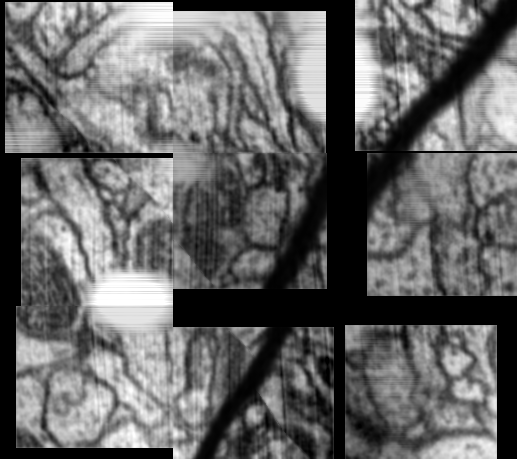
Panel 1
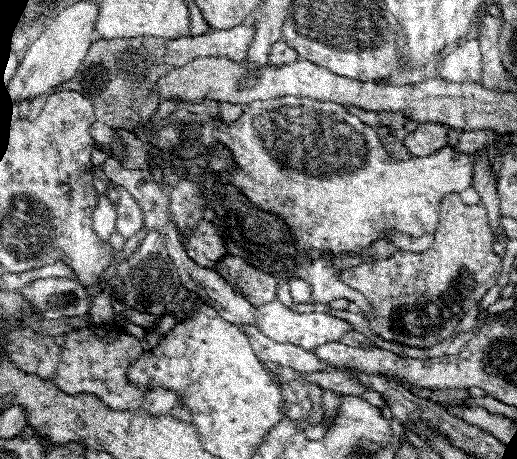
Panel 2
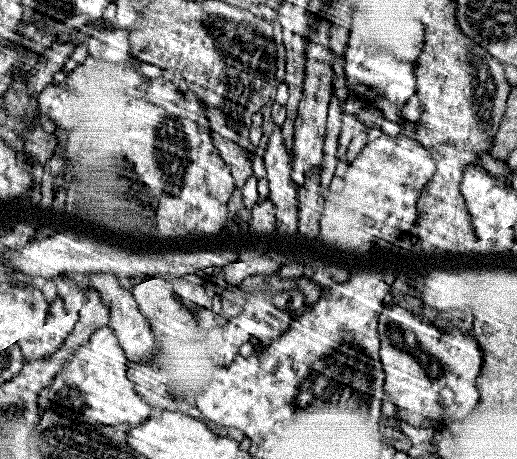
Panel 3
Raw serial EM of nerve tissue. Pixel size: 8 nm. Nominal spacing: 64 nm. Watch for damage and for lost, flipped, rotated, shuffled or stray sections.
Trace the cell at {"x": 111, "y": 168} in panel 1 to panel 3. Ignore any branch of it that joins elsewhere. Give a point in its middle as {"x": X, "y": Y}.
{"x": 66, "y": 110}

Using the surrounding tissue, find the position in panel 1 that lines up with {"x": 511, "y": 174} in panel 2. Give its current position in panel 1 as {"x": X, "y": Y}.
{"x": 48, "y": 43}

